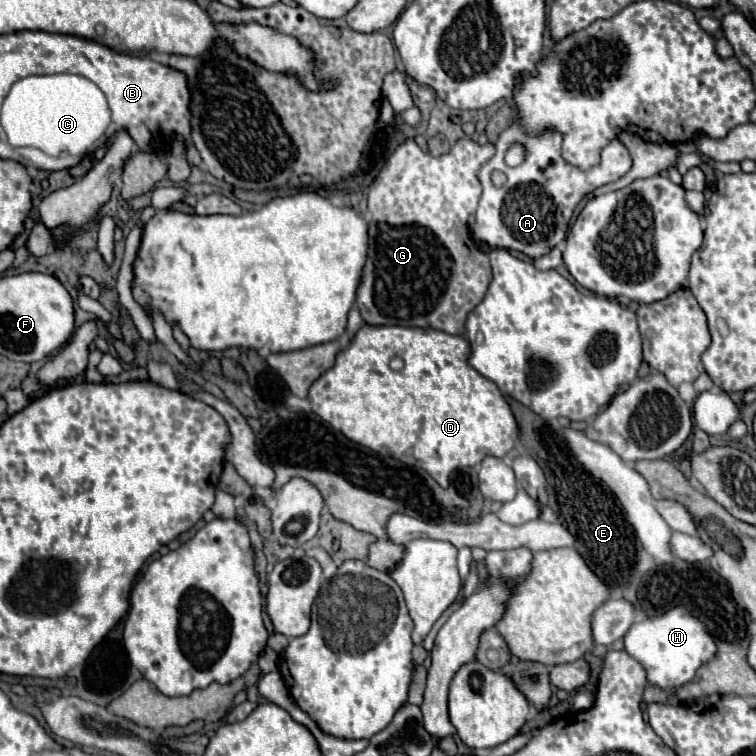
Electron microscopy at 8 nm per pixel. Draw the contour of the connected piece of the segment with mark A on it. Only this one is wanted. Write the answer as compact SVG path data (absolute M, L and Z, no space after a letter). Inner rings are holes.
M519 120L511 122L495 142L495 156L481 168L479 180L483 184L483 194L477 208L477 222L471 228L477 240L487 242L491 248L507 248L519 250L531 258L539 258L549 254L549 250L565 240L569 220L573 216L575 206L583 196L593 192L595 188L617 182L631 168L631 156L627 148L619 140L611 140L601 150L601 160L595 168L583 172L573 164L567 164L561 156L563 136L559 132L545 128L541 134L527 134ZM513 142L521 142L527 148L527 158L521 166L509 168L503 162L507 148ZM501 170L507 174L507 182L501 188L495 188L491 182L491 172Z

